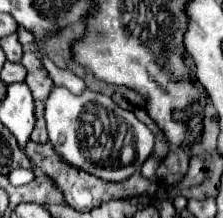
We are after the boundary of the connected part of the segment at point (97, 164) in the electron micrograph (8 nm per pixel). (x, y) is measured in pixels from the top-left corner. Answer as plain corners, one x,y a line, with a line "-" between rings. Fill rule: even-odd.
55,87
45,101
45,121
49,141
55,151
71,165
93,173
105,181
123,181
141,169
145,159
153,151
155,137
145,123
141,123
133,111
119,107
111,97
85,89
81,95
69,89
-
97,119
97,137
93,123

